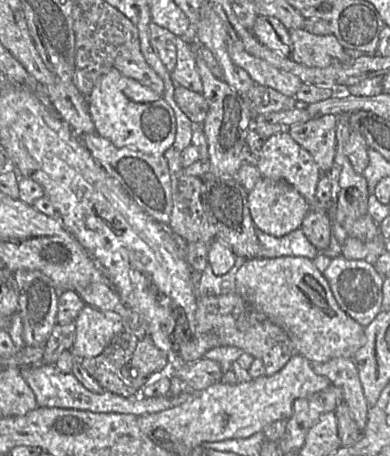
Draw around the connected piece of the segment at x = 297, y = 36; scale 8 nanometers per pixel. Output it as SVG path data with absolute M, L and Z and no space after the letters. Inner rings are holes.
M289 29L292 42L290 57L308 67L327 67L336 62L349 62L354 58L332 34L316 35L303 29Z

